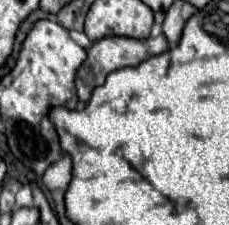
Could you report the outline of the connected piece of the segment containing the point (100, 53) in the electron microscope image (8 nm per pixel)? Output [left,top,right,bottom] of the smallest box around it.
[76,35,168,101]

